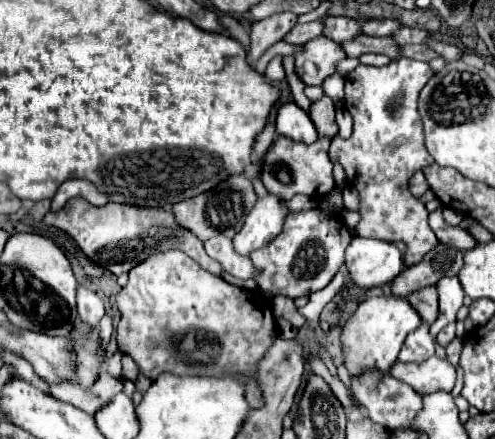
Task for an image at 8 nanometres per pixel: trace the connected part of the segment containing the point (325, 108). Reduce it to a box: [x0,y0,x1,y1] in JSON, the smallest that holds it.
[309,95,337,137]

